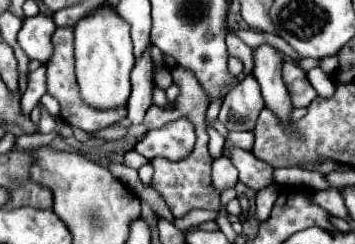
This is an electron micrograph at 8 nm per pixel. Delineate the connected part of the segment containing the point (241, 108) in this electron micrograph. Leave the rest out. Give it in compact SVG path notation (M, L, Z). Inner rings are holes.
M248 74L228 96L222 100L220 122L228 130L252 130L260 110L264 108L264 100L260 94L260 86L252 74Z

